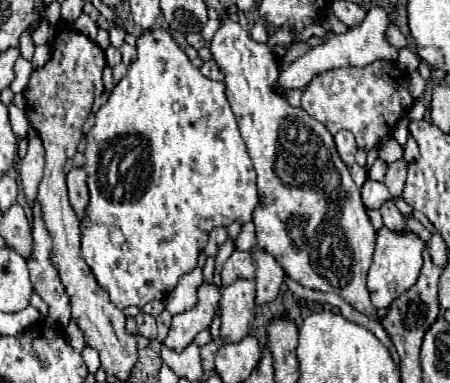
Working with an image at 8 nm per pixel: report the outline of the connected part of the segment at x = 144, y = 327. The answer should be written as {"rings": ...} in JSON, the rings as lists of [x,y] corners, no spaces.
{"rings":[[[139,312],[139,314],[135,316],[135,320],[137,320],[137,330],[139,330],[139,334],[145,336],[145,338],[149,338],[149,340],[155,340],[155,336],[157,336],[155,318],[149,316],[149,314],[145,314],[145,312]]]}

